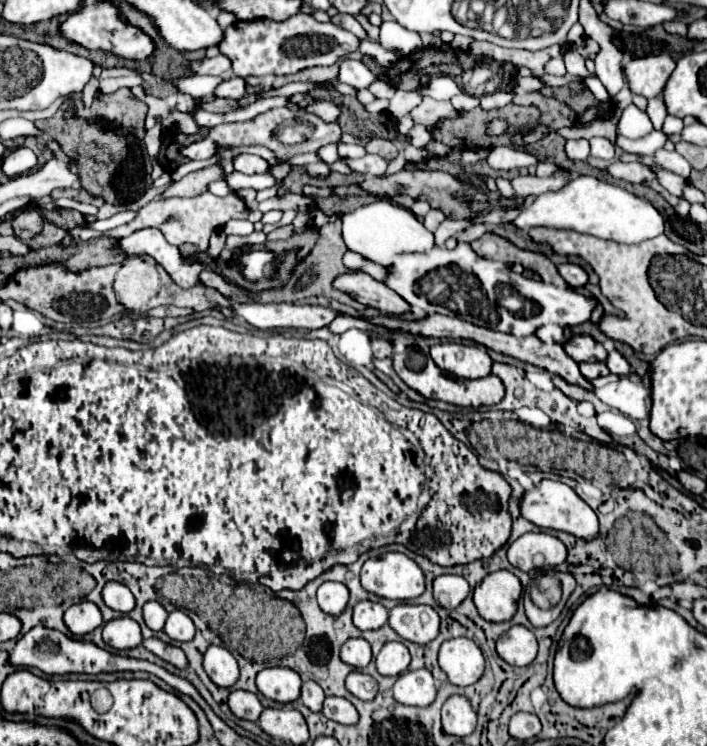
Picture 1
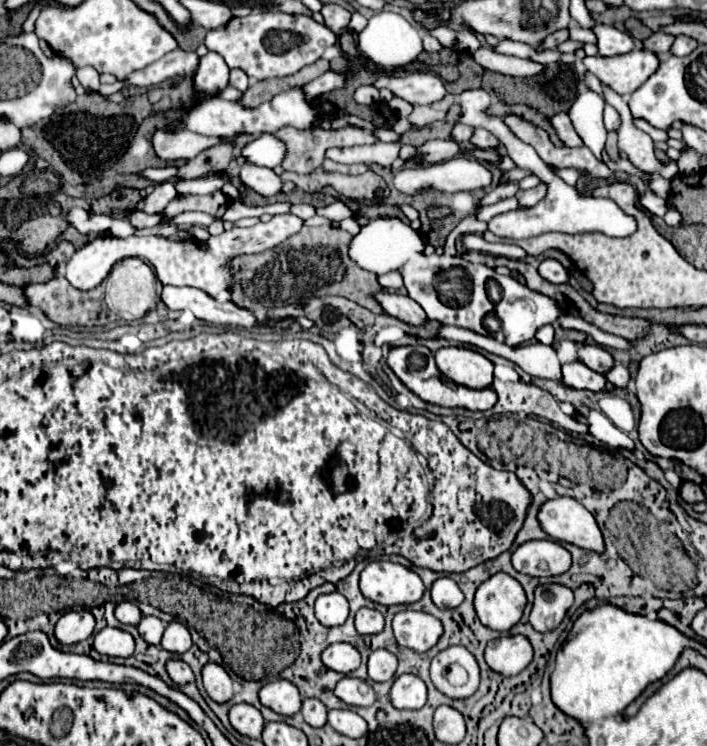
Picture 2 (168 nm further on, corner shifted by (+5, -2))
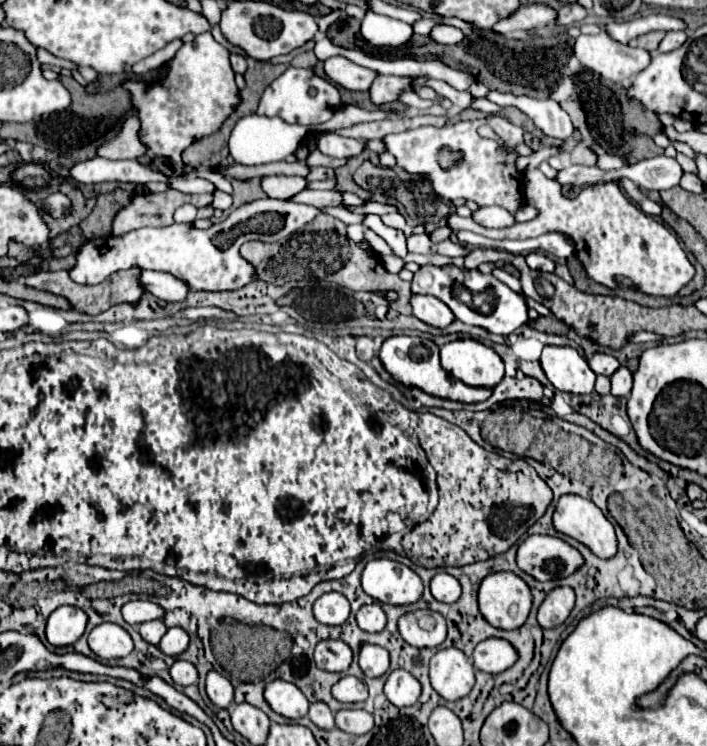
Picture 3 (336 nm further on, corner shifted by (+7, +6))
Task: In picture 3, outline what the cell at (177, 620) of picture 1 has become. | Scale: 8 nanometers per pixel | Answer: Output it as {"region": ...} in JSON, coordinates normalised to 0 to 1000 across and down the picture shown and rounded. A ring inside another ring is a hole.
{"region":[[[239,842],[236,850],[228,855],[225,869],[228,869],[231,877],[250,882],[256,874],[264,871],[264,863],[267,863],[267,853],[264,853],[262,845],[256,845],[256,842]]]}

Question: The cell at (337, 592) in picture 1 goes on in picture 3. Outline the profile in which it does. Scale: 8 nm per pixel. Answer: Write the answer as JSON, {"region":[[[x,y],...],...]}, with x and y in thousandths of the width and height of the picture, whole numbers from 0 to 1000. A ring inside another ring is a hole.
{"region":[[[463,794],[443,810],[443,823],[454,836],[479,839],[494,828],[494,807],[479,794]]]}

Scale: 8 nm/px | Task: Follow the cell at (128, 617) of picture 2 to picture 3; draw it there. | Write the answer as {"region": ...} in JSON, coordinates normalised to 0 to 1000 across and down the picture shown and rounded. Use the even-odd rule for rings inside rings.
{"region":[[[185,804],[182,810],[174,812],[174,828],[185,836],[185,839],[194,839],[194,836],[202,836],[202,834],[211,834],[211,831],[231,831],[233,828],[233,818],[219,810],[219,807],[211,807],[211,804]]]}

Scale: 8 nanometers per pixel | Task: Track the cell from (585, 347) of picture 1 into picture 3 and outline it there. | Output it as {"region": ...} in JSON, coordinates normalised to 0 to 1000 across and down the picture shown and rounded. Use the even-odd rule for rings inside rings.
{"region":[[[847,472],[847,475],[839,475],[839,477],[833,480],[833,491],[836,491],[836,496],[839,496],[842,501],[867,504],[878,488],[873,485],[873,480],[867,480],[867,477],[861,477],[861,475]]]}

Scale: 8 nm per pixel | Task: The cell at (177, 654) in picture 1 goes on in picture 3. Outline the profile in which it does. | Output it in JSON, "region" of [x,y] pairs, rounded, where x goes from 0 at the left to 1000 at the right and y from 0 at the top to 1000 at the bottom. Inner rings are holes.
{"region":[[[248,885],[248,890],[242,893],[242,909],[248,917],[253,920],[267,920],[267,917],[279,917],[279,898],[273,895],[273,890],[262,887],[262,885]]]}

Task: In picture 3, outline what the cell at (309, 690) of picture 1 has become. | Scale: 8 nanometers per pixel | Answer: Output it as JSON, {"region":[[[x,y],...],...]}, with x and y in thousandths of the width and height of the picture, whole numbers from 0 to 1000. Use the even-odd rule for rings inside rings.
{"region":[[[440,944],[437,949],[437,962],[443,971],[448,971],[457,979],[468,979],[474,976],[474,965],[471,965],[471,954],[465,952],[463,944]]]}

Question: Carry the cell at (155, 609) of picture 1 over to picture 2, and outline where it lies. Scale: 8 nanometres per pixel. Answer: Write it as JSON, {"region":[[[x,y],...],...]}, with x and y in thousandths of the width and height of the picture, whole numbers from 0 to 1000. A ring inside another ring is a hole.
{"region":[[[202,826],[199,834],[194,836],[194,845],[197,845],[197,850],[199,850],[199,855],[205,861],[225,866],[231,845],[233,845],[233,836],[222,826]]]}

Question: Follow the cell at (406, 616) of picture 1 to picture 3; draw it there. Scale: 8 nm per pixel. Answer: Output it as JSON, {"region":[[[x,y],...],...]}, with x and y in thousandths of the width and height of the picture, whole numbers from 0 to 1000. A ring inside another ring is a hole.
{"region":[[[587,818],[564,828],[570,858],[587,869],[615,869],[632,853],[629,828],[612,818]]]}

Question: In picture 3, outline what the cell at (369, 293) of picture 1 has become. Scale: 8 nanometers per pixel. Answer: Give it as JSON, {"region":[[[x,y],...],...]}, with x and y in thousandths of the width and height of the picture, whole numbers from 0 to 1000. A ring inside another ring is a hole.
{"region":[[[584,397],[581,410],[584,410],[584,421],[593,429],[598,429],[601,434],[610,434],[615,440],[629,440],[644,429],[635,410],[627,408],[624,402],[618,402],[615,397]]]}

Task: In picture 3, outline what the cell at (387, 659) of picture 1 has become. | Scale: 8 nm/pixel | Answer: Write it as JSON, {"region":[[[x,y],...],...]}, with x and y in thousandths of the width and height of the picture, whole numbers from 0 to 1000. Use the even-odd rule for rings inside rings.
{"region":[[[516,863],[508,874],[508,893],[519,909],[542,906],[550,898],[550,874],[530,863]]]}

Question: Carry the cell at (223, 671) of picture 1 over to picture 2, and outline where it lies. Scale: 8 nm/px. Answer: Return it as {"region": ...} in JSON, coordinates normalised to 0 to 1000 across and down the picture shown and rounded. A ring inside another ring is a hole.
{"region":[[[293,887],[287,893],[287,920],[293,930],[304,941],[321,941],[330,933],[330,914],[324,901],[307,890],[307,887]]]}

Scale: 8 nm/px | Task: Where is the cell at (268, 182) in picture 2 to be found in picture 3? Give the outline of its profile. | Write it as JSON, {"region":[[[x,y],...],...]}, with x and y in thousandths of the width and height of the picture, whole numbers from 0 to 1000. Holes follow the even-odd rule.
{"region":[[[378,236],[369,249],[380,265],[412,265],[434,252],[434,241],[423,236]]]}

